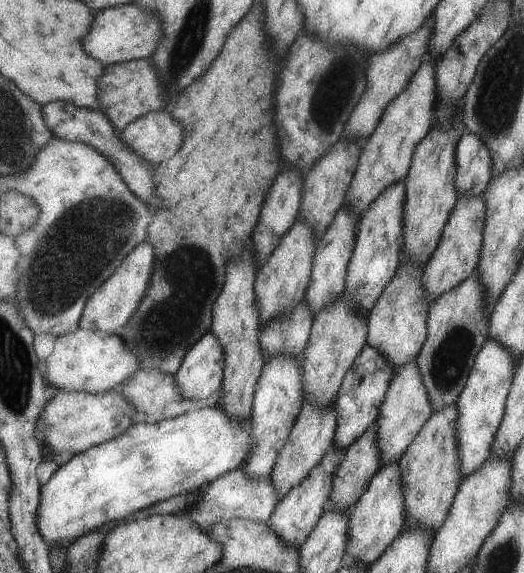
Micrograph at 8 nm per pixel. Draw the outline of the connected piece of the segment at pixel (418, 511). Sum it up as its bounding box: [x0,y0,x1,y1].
[396,404,461,532]

